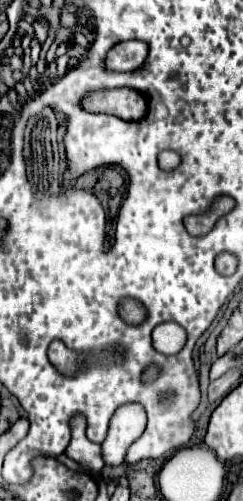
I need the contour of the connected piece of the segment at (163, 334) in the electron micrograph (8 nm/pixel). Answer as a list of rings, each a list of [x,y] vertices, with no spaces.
[[[161,323],[157,329],[153,329],[153,347],[165,355],[181,351],[185,339],[185,329],[181,329],[177,323]]]

